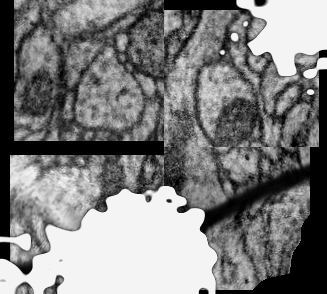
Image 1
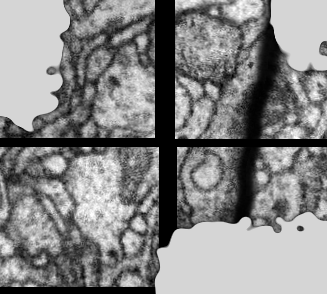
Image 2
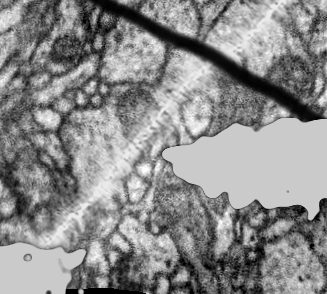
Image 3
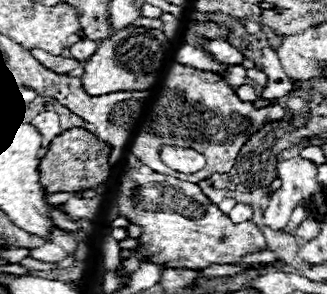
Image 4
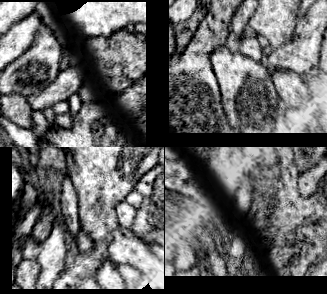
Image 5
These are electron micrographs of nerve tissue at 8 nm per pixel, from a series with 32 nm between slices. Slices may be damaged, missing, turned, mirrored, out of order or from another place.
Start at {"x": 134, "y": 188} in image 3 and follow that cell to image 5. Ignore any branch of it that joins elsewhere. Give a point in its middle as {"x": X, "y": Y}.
{"x": 127, "y": 212}

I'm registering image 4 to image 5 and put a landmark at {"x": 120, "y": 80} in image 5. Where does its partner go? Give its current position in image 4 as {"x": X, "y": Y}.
{"x": 90, "y": 147}

